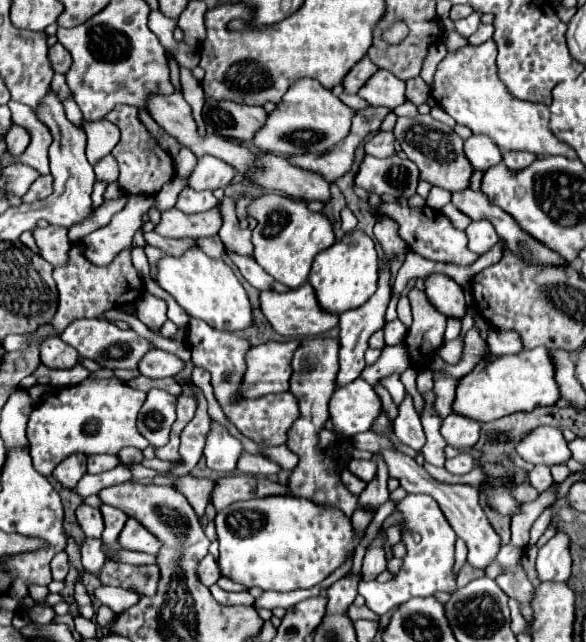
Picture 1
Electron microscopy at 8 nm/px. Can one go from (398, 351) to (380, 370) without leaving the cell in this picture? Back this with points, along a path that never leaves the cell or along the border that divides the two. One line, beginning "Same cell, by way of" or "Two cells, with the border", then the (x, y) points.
Same cell, by way of (390, 362)

